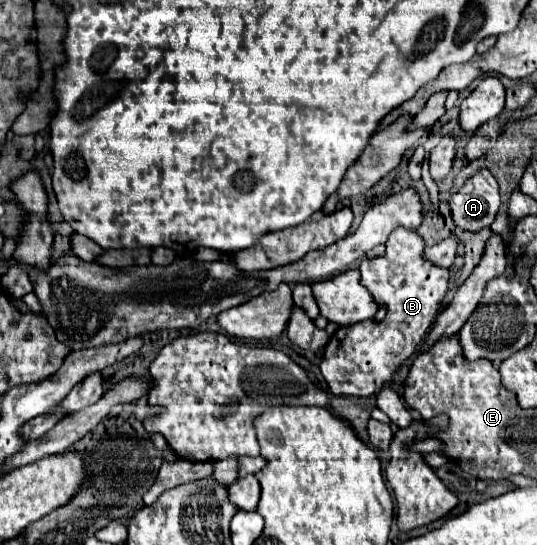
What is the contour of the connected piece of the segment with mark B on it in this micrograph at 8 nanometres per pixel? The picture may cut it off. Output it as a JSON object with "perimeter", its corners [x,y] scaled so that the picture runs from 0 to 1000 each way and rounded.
{"perimeter":[[[736,422],[721,440],[717,470],[672,481],[672,521],[683,525],[702,558],[721,561],[721,580],[709,591],[672,591],[650,602],[631,602],[605,635],[598,657],[598,686],[624,727],[687,727],[713,712],[747,668],[773,646],[806,591],[836,517],[836,495],[825,495],[784,473],[788,440],[769,422]]]}

